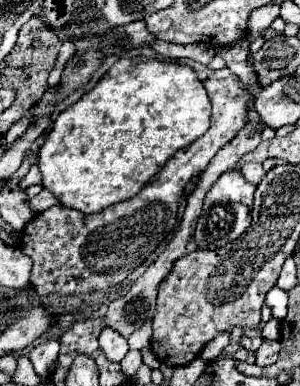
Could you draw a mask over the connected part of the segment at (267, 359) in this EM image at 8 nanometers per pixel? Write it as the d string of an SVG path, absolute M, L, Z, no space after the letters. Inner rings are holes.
M263 341L263 345L255 351L257 355L257 365L259 367L269 367L273 365L277 359L279 359L279 351L281 351L281 345L279 341Z

